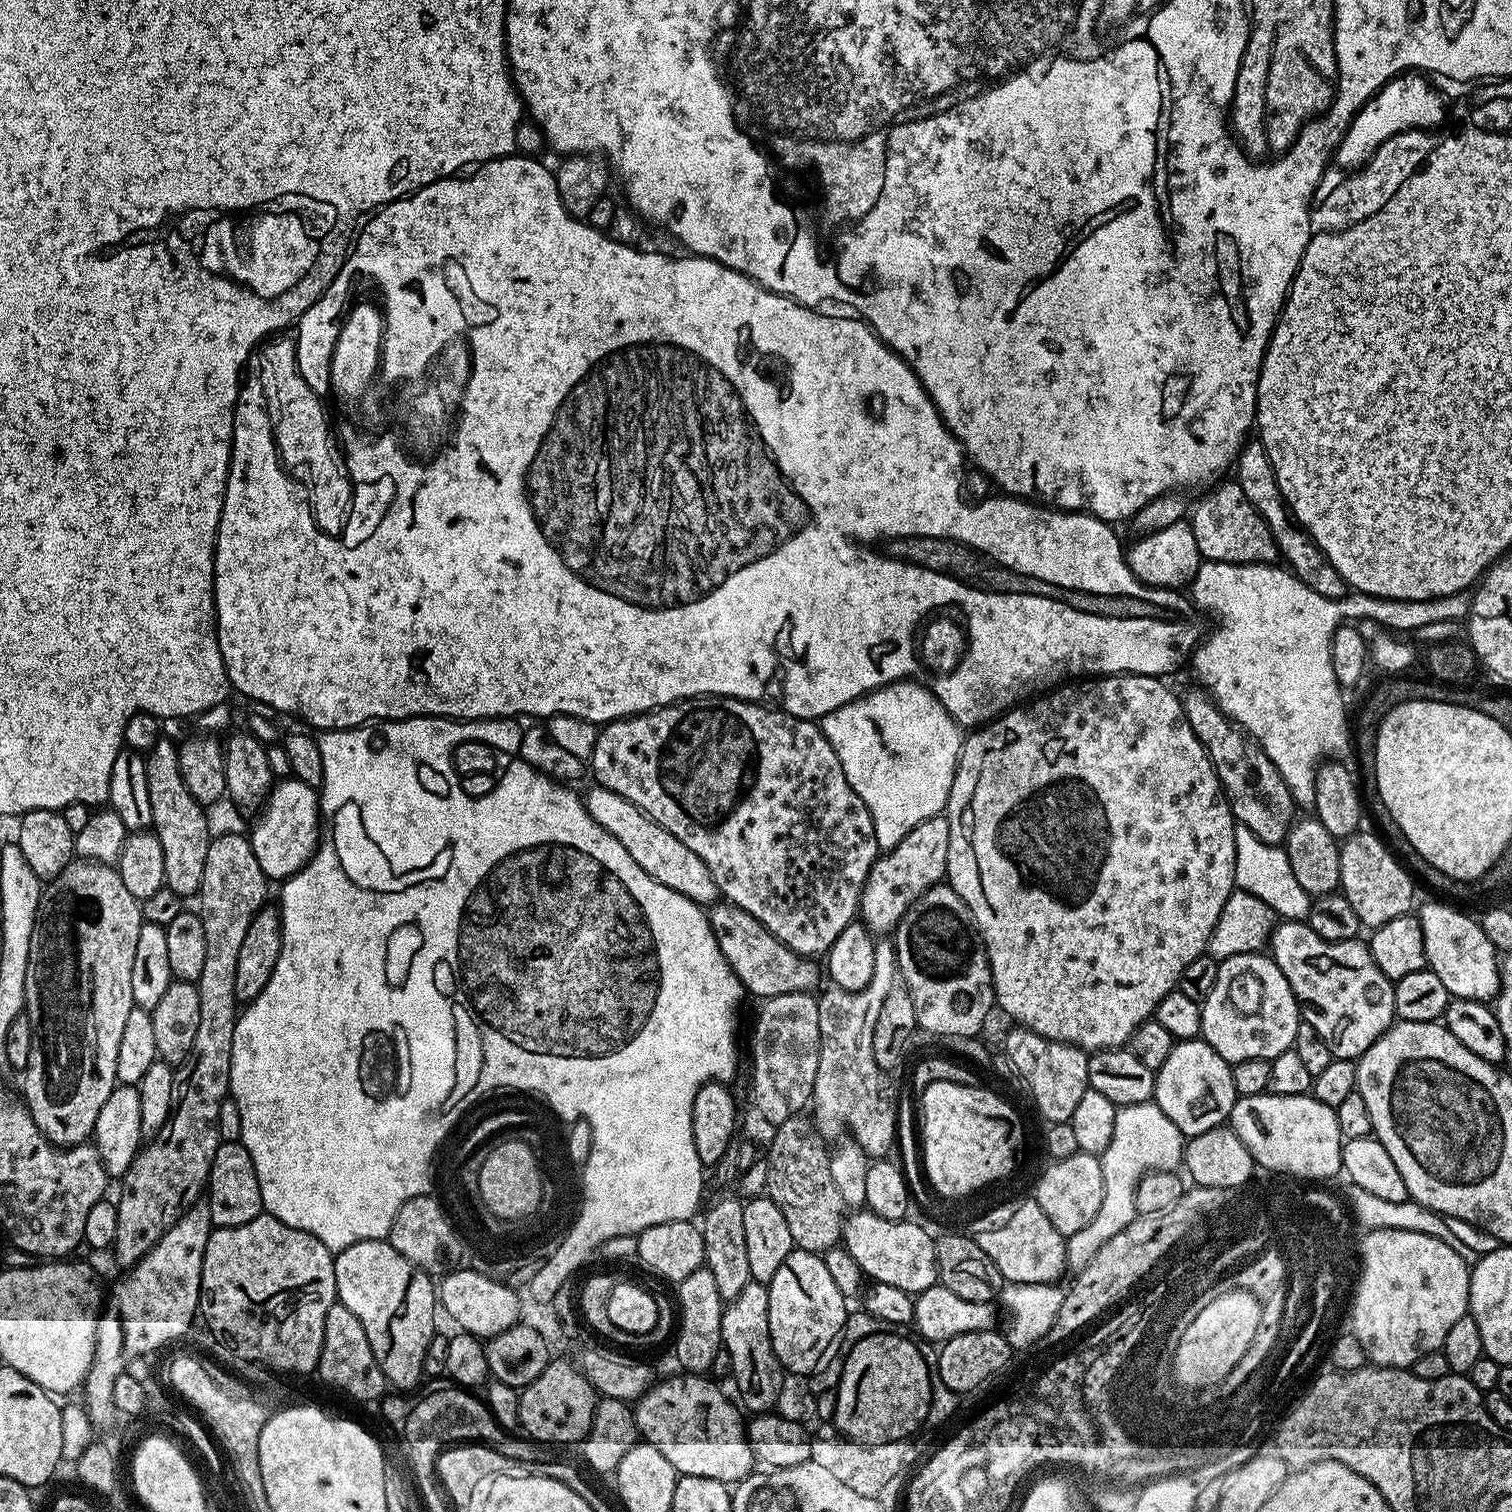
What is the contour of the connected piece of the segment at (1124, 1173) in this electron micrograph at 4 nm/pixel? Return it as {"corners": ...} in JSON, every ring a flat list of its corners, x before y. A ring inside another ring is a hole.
{"corners":[[1156,1103,1135,1104,1125,1108,1117,1107,1114,1118,1114,1134,1110,1138,1110,1146,1100,1155,1102,1166,1102,1206,1098,1206,1098,1214,1090,1218,1090,1222,1082,1230,1074,1230,1066,1238,1068,1250,1067,1267,1072,1270,1085,1268,1102,1250,1105,1242,1110,1242,1114,1234,1124,1231,1127,1224,1136,1219,1136,1188,1141,1178,1148,1172,1174,1172,1181,1167,1184,1159,1186,1138,1162,1114]]}

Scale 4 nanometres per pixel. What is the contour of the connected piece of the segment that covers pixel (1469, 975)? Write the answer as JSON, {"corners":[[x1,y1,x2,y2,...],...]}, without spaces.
{"corners":[[1424,904,1418,908,1418,915,1427,967,1442,978,1449,997,1491,1001,1500,991,1500,964,1495,946,1486,938,1479,923,1448,904]]}

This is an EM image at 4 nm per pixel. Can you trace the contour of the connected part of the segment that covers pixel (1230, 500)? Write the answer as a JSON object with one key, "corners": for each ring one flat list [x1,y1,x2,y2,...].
{"corners":[[1225,479,1205,492,1208,493,1190,508,1192,533,1194,542,1198,542,1201,561,1275,565,1280,560,1280,551,1274,542,1274,534,1270,534,1270,526,1266,526,1262,514,1250,506,1250,498,1242,494,1242,486,1235,479]]}

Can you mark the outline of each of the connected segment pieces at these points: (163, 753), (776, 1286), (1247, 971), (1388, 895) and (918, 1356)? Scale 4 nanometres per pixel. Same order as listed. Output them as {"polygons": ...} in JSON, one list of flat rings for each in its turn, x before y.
{"polygons":[[[160,738,144,756,146,787,149,790,153,811,151,831,162,846,165,866,165,889,181,898,195,897,202,886,202,870,206,870,206,850,210,843,208,816,205,805,199,804,190,794,178,766,180,749,177,741]],[[796,1248,788,1255,786,1262,778,1266,778,1271,767,1286,770,1338,774,1354,780,1359,781,1369,803,1374,815,1371,829,1349,837,1343,850,1313,850,1308,844,1305,847,1304,846,1298,838,1286,834,1286,830,1270,826,1270,823,1255]],[[1260,952,1234,954,1218,963,1214,990,1201,1003,1200,1036,1229,1064,1246,1062,1246,1058,1273,1060,1291,1048,1302,1022,1300,1006,1286,982,1286,974,1278,970,1271,955]],[[1375,831,1372,832,1355,832,1340,844,1339,891,1344,893,1361,925,1368,930,1381,928,1386,922,1413,911,1413,873,1397,859,1391,847]],[[895,1331,862,1336,855,1341,853,1349,844,1357,839,1384,836,1385,837,1408,834,1426,853,1444,890,1444,903,1441,928,1418,931,1405,930,1369,923,1360,923,1354,912,1340,896,1336]]]}

